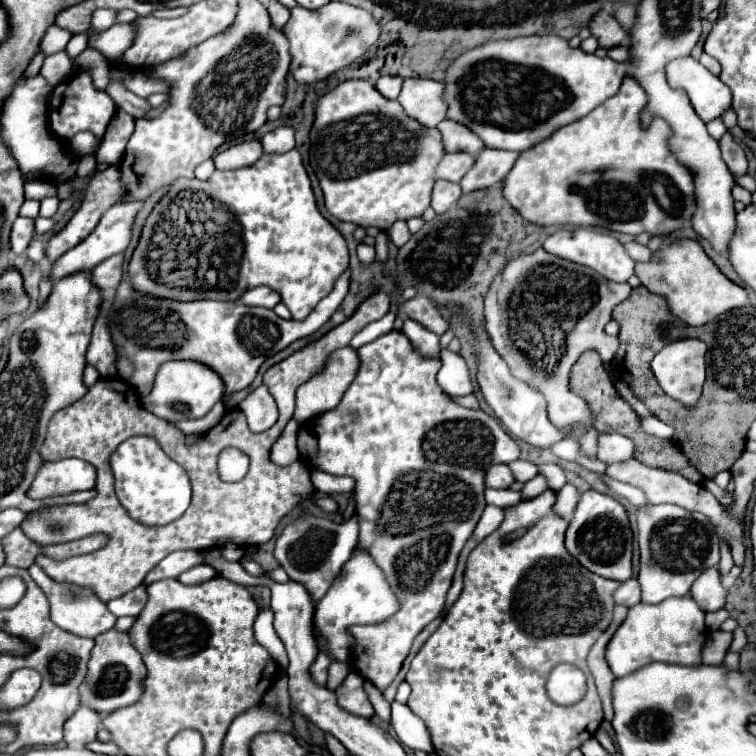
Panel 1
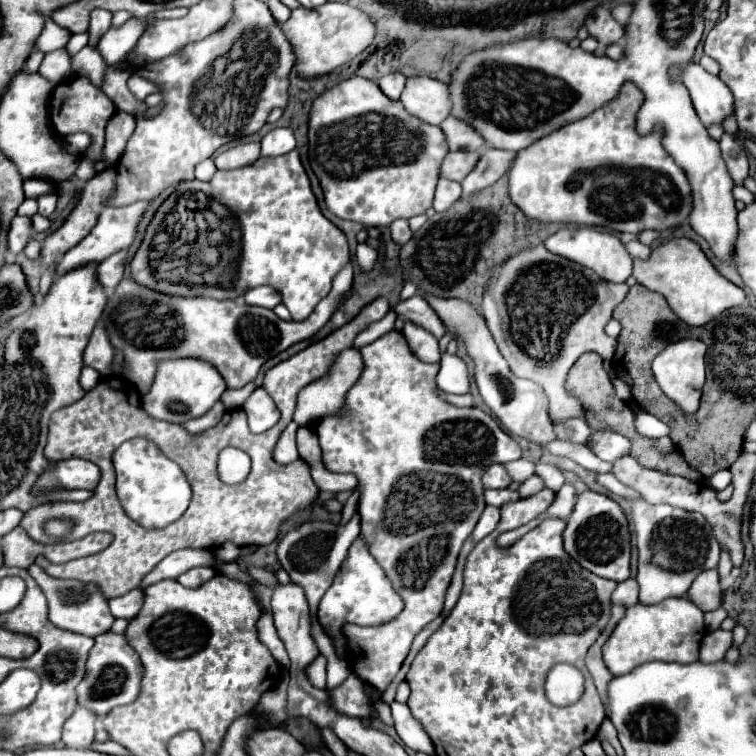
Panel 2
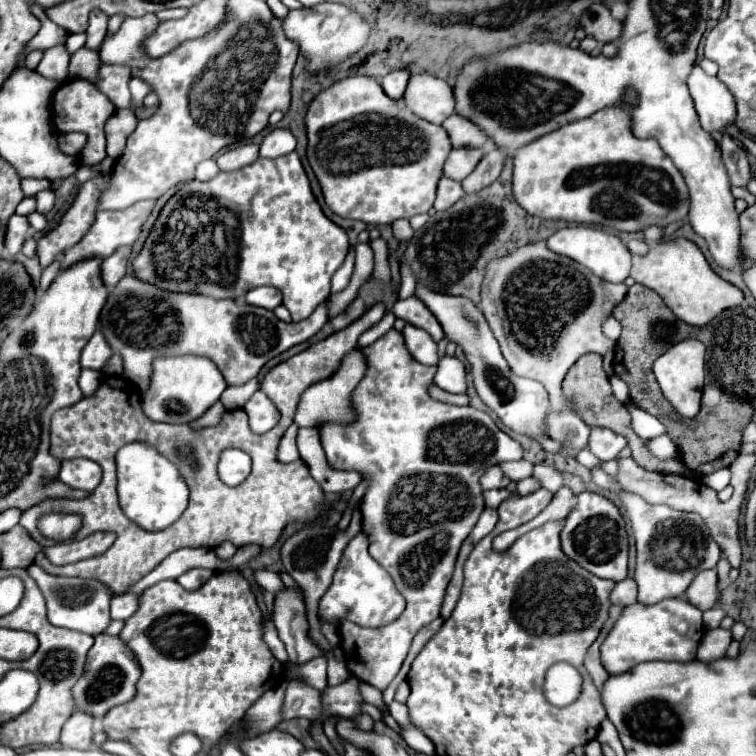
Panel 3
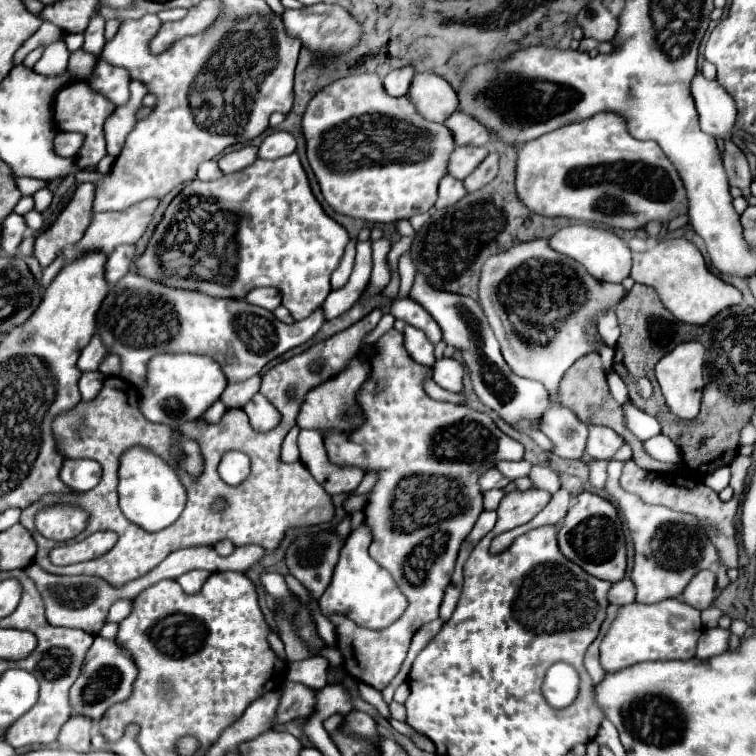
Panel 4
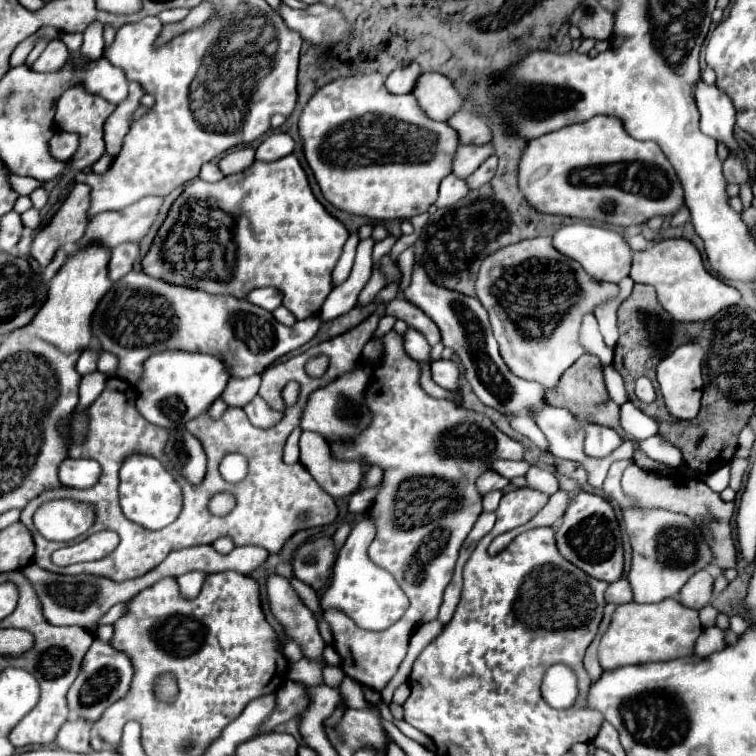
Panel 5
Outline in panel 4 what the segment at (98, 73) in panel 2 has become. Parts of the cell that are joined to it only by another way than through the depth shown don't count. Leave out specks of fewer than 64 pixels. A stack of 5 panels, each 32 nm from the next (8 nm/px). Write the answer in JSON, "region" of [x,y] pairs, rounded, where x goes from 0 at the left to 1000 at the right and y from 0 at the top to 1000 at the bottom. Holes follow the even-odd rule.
{"region":[[[103,66],[98,71],[93,71],[93,85],[90,85],[90,93],[95,101],[103,101],[103,103],[114,103],[122,98],[124,87],[127,87],[130,77],[124,71],[114,71],[114,66]]]}

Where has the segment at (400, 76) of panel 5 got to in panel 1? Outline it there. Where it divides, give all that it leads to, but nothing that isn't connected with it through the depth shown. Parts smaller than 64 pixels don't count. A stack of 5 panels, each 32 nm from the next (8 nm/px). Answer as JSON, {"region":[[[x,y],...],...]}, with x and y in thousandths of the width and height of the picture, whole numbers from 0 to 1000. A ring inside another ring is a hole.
{"region":[[[505,101],[495,108],[495,114],[505,127],[524,132],[529,124],[529,116],[532,116],[532,103],[529,101]]]}

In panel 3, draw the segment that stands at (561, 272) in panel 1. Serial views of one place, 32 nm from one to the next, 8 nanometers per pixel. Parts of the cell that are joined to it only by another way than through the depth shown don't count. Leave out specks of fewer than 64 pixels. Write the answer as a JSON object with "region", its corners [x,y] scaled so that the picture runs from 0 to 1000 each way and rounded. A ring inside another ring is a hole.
{"region":[[[709,320],[690,325],[677,336],[646,349],[635,407],[661,455],[664,471],[675,481],[675,489],[680,489],[680,495],[690,500],[712,503],[722,513],[733,545],[746,545],[746,542],[759,545],[759,534],[743,519],[743,503],[754,489],[754,484],[770,468],[783,463],[799,463],[799,468],[804,468],[812,463],[815,452],[796,442],[796,429],[810,415],[812,405],[828,392],[828,386],[831,386],[828,376],[799,373],[765,347],[728,333],[720,320]]]}

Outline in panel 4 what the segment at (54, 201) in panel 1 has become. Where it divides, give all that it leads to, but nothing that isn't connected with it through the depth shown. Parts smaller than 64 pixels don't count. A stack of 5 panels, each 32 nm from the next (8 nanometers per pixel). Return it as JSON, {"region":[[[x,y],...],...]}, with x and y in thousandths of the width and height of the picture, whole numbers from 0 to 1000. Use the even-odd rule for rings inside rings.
{"region":[[[63,249],[48,254],[48,257],[45,257],[45,267],[48,267],[48,278],[50,278],[50,280],[58,280],[58,278],[69,270],[69,254],[66,254]]]}

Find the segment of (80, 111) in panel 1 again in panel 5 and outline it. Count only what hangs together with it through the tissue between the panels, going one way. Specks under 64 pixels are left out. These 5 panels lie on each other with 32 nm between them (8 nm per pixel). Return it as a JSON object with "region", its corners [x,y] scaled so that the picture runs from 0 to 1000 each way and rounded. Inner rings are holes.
{"region":[[[111,114],[93,116],[82,122],[74,138],[74,167],[85,175],[101,175],[106,180],[135,180],[135,204],[138,198],[138,161],[151,148],[151,138],[135,132],[127,124],[119,124]]]}

